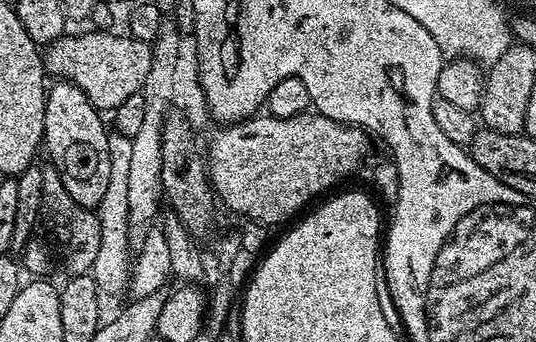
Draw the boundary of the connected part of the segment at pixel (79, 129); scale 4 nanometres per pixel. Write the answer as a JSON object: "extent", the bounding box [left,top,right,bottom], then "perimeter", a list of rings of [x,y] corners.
{"extent":[44,80,110,210],"perimeter":[[[55,80],[46,94],[46,135],[44,138],[45,152],[50,152],[52,167],[60,175],[64,187],[68,187],[68,195],[80,203],[80,207],[97,210],[98,204],[104,199],[104,191],[108,187],[110,166],[110,138],[106,133],[106,125],[102,122],[103,114],[94,108],[80,87],[68,80]]]}

